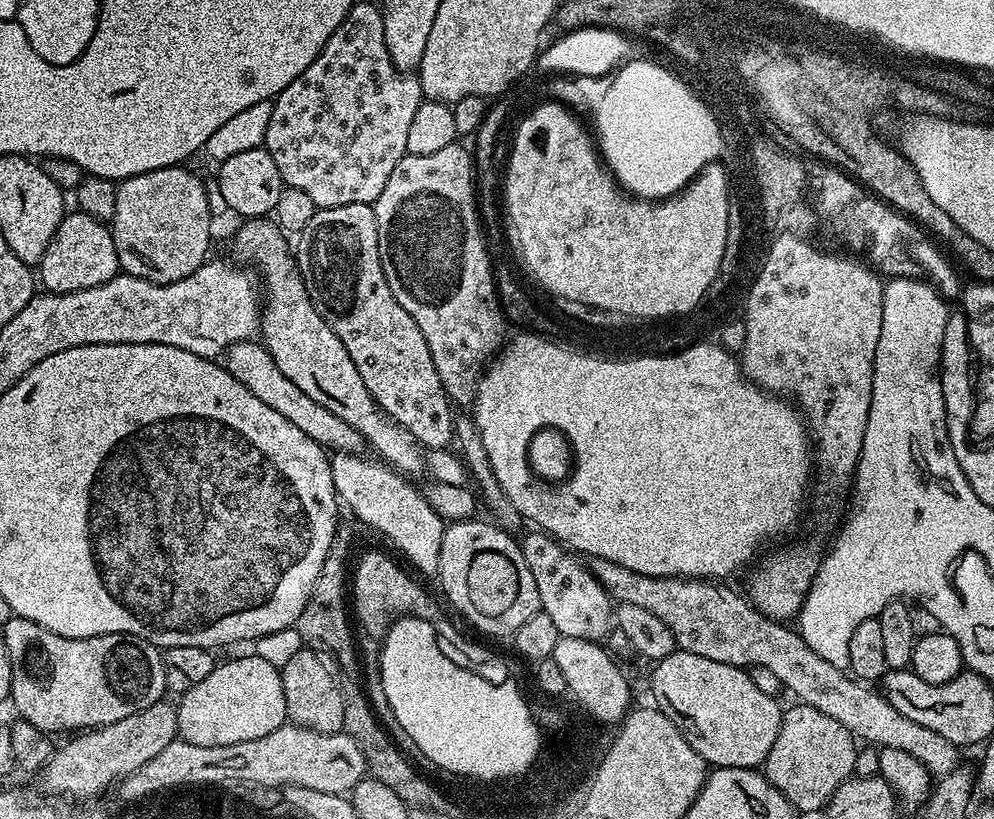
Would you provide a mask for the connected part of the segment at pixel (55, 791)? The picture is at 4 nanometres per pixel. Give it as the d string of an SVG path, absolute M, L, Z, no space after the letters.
M167 699L159 700L138 714L130 714L130 718L122 718L122 722L103 724L99 730L81 731L69 739L73 739L69 744L60 744L39 773L43 791L52 798L69 796L67 799L72 802L88 802L91 796L102 795L127 774L146 766L154 754L177 739L177 705L168 703Z

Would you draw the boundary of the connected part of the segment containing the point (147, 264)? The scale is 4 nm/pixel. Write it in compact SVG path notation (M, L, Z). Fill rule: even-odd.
M188 166L150 170L137 176L131 176L130 178L119 181L116 193L118 194L118 203L114 205L114 218L110 221L110 227L112 229L112 237L114 238L114 250L118 250L118 262L121 269L127 275L137 276L155 284L169 284L170 282L178 282L182 278L194 274L194 270L201 268L209 259L208 243L212 240L212 208L208 205L208 192L204 189L203 182L188 169Z

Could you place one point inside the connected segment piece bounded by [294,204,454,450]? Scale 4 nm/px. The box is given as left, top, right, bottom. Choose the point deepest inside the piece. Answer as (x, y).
(337, 254)

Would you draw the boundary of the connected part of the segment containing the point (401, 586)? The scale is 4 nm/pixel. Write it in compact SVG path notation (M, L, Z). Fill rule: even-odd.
M370 550L364 553L357 566L355 563L351 589L354 588L352 608L361 628L374 640L381 641L393 620L406 615L436 623L444 618L439 604L388 555Z

